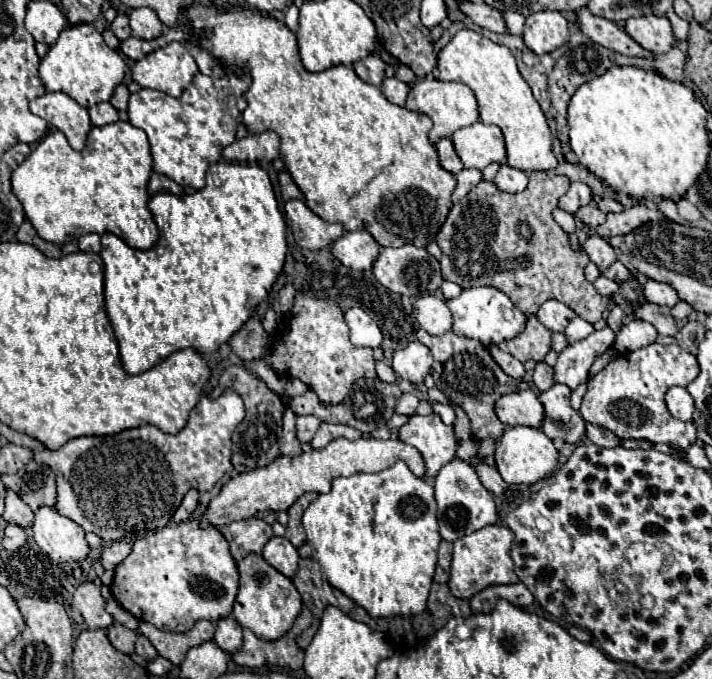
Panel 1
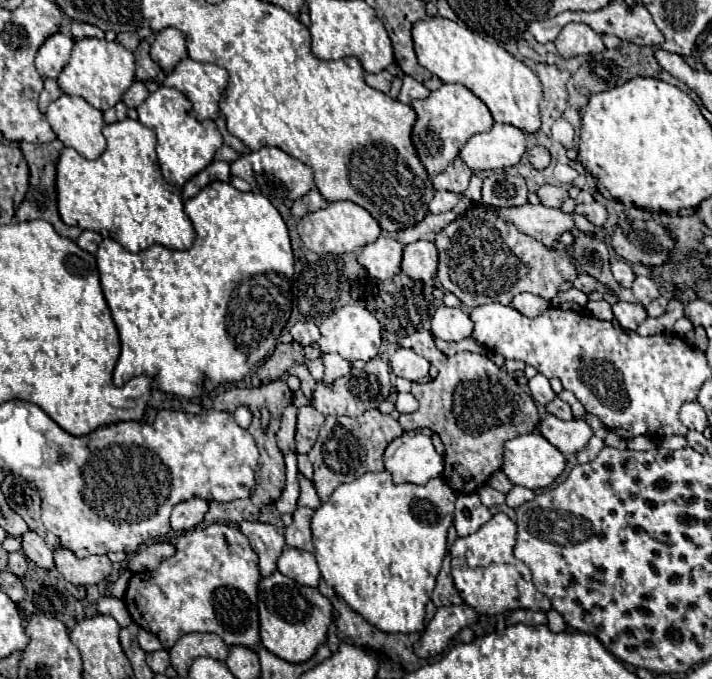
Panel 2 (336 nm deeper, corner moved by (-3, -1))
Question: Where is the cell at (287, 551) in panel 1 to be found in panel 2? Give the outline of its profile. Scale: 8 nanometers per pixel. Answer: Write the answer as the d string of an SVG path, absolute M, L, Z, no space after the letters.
M285 548L279 556L277 568L281 574L285 574L305 586L317 586L321 580L321 572L319 572L315 554L305 552L305 550Z

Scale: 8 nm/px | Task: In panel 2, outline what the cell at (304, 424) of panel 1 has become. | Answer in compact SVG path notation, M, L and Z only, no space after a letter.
M313 406L299 408L297 432L295 432L295 452L297 454L307 454L313 448L323 422L325 422L325 416L317 412Z

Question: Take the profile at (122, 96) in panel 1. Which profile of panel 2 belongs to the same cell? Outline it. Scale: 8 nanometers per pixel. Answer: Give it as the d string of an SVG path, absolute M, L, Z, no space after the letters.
M133 82L131 88L123 94L123 102L129 106L129 108L137 108L139 104L143 104L143 100L149 96L149 90L145 88L143 82Z

